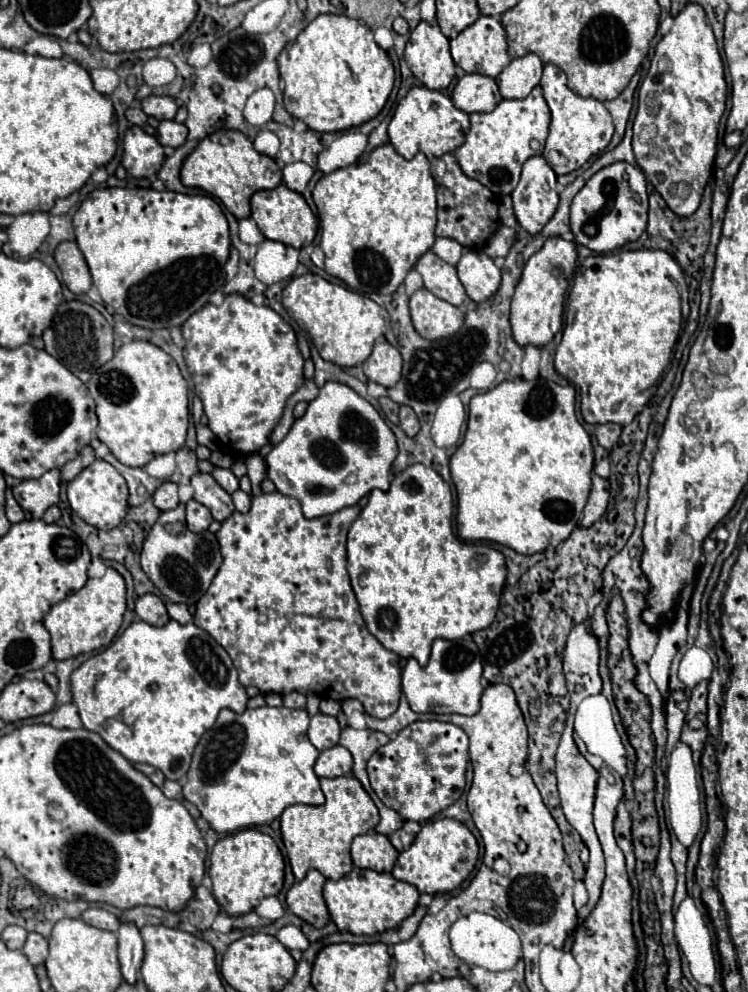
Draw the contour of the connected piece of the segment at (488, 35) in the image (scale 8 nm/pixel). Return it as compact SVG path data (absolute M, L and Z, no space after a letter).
M482 15L452 41L452 59L466 73L498 77L510 63L506 31L498 19Z

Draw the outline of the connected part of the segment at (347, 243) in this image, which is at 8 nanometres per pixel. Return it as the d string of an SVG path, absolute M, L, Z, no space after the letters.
M390 143L380 145L368 155L366 161L324 175L316 183L312 195L322 225L320 249L326 255L324 269L328 275L344 281L352 289L358 289L362 295L394 293L408 271L416 265L418 257L424 255L436 241L436 183L430 175L430 161L424 153L418 153L408 161L398 155L398 151Z

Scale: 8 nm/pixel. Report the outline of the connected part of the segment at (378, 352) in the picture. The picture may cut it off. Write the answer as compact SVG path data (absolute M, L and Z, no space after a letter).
M376 343L372 355L364 361L364 373L370 381L384 387L394 387L402 373L402 355L390 343Z

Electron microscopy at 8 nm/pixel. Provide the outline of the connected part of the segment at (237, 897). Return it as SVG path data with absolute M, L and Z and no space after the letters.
M242 829L226 835L214 845L208 875L212 879L212 893L218 905L228 915L236 917L252 911L260 899L280 893L284 883L284 857L270 835L258 829Z

